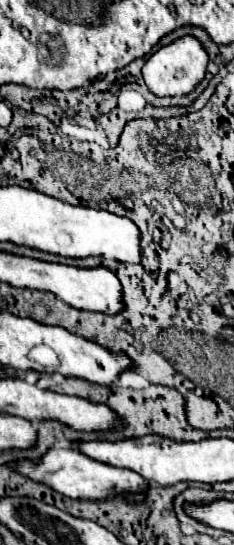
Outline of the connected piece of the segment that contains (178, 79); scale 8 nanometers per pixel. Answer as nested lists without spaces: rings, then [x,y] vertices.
[[[186,36],[186,38],[176,40],[170,46],[160,48],[158,52],[154,52],[146,60],[146,64],[142,68],[142,76],[144,76],[148,90],[156,96],[186,96],[204,80],[206,66],[208,66],[208,54],[206,54],[204,46],[196,38]]]

